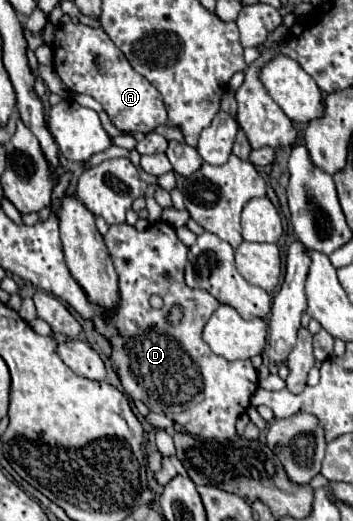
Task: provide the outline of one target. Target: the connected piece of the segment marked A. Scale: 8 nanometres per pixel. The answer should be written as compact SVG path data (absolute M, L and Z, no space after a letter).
M83 23L59 25L51 49L53 67L61 81L73 93L85 93L99 101L117 129L131 133L149 133L155 127L167 123L167 109L161 93L129 65L125 55L117 49L117 45L107 37L101 27L93 29Z

